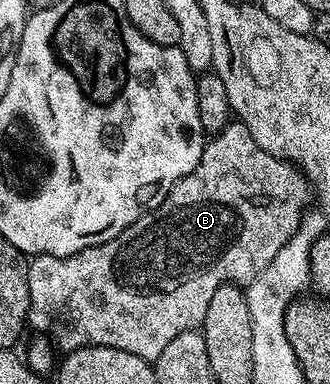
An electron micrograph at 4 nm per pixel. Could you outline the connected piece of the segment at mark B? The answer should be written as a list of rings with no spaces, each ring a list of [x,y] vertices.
[[[231,121],[227,123],[223,131],[217,132],[211,139],[214,140],[211,143],[209,140],[203,146],[202,156],[196,169],[192,169],[192,173],[188,173],[181,181],[175,183],[172,190],[159,201],[156,207],[150,208],[132,225],[128,225],[128,229],[124,229],[124,233],[112,237],[112,241],[104,241],[100,245],[89,247],[80,253],[35,255],[29,260],[30,311],[26,315],[26,322],[31,332],[34,330],[36,331],[34,333],[41,333],[48,337],[54,347],[62,353],[69,353],[81,347],[111,347],[112,349],[124,349],[124,353],[132,353],[141,359],[153,361],[160,357],[160,353],[164,353],[165,347],[177,335],[197,331],[201,328],[208,313],[208,301],[212,301],[212,293],[216,293],[216,289],[220,289],[226,283],[248,285],[270,264],[272,257],[276,257],[276,253],[280,253],[280,249],[284,249],[284,245],[298,227],[300,216],[312,203],[312,188],[309,181],[306,180],[305,173],[286,159],[272,157],[272,153],[264,153],[264,149],[260,149],[260,145],[256,145],[256,141],[252,141],[252,133],[248,133],[248,129],[243,123]]]

